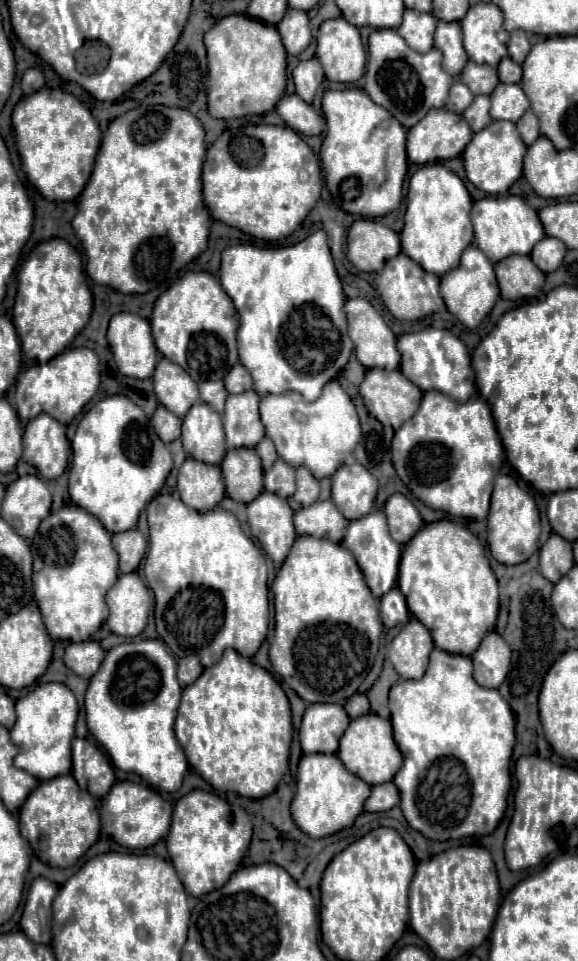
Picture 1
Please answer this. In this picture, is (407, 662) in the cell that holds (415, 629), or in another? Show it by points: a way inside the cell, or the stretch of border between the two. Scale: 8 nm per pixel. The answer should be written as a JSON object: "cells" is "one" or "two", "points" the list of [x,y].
{"cells":"one","points":[[408,642]]}

